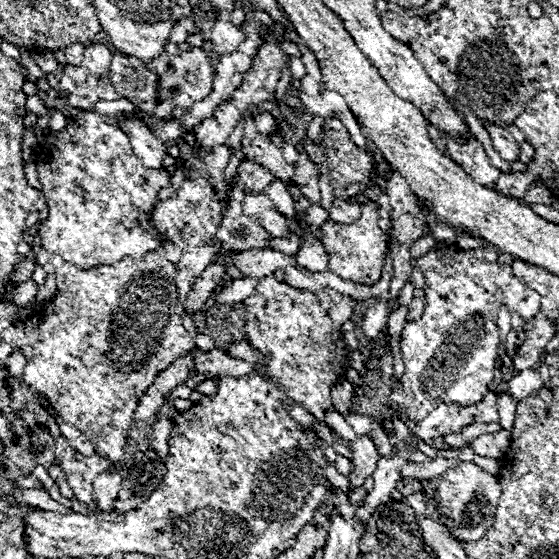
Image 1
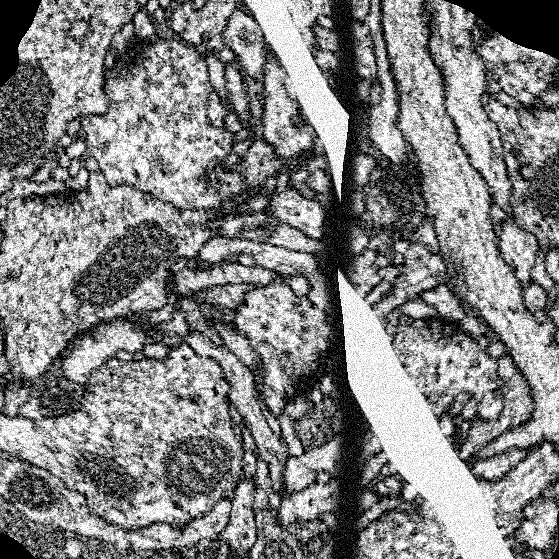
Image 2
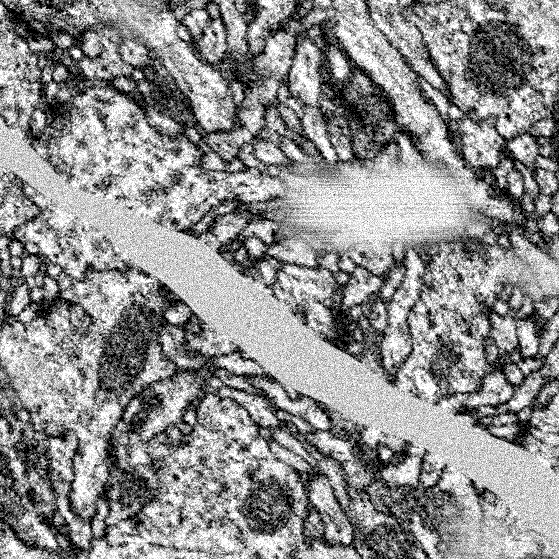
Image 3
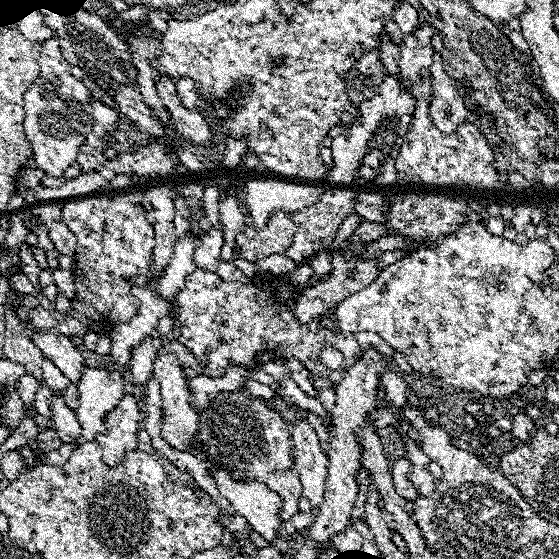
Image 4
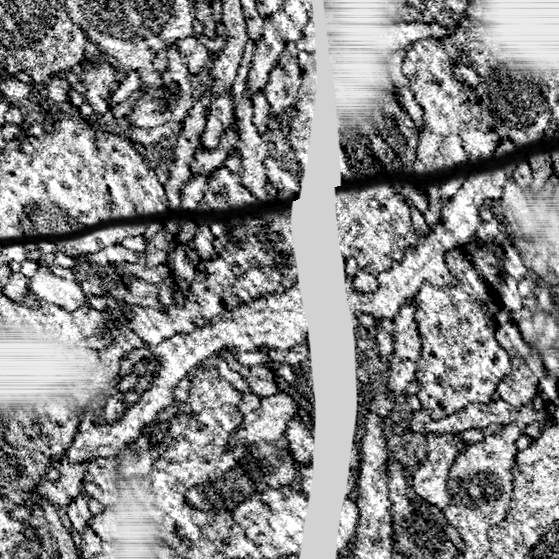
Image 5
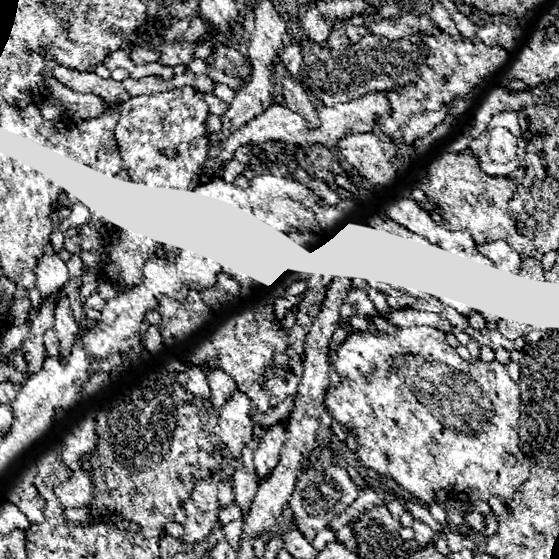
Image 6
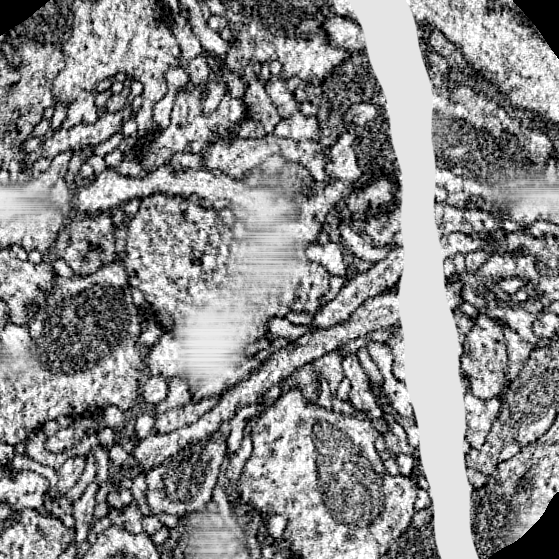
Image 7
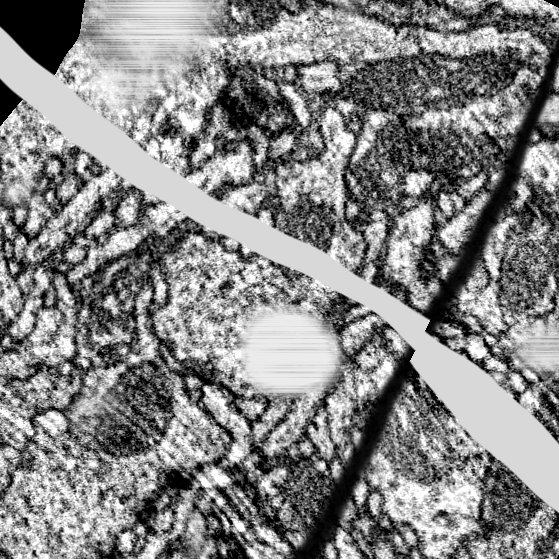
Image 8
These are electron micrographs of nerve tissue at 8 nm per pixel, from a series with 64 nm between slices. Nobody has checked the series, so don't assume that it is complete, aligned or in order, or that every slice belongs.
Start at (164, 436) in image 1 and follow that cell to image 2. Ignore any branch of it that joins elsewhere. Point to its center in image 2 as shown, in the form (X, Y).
(87, 351)

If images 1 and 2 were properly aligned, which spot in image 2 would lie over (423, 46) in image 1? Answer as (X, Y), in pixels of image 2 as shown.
(513, 136)

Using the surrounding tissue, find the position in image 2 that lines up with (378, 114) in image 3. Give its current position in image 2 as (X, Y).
(414, 184)

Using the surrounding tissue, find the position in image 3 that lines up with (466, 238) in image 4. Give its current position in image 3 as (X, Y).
(84, 269)

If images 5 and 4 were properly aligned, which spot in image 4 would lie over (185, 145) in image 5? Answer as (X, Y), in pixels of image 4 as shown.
(383, 394)

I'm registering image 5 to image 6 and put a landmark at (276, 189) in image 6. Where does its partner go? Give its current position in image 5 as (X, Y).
(301, 329)

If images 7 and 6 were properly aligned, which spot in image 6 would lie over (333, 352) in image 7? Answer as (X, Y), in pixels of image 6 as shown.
(354, 286)

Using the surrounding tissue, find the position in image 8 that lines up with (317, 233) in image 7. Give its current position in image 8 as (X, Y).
(341, 197)

